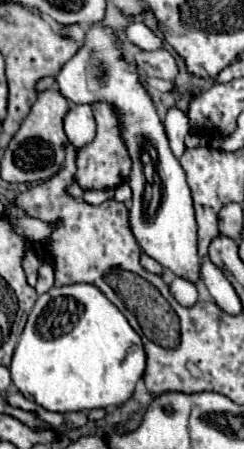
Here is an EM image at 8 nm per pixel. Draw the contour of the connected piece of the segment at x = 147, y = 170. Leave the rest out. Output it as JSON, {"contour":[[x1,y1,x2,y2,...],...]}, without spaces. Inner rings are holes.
{"contour":[[99,24,91,26,85,44,57,74,59,92,73,104,93,104,105,100,113,104,121,116,121,134,133,160,129,186,133,190,129,206,129,226,141,250,155,258,163,268,181,278,195,282,199,278,197,256,197,226,193,214,191,192,185,182,185,172,173,156,163,124,149,94,137,82,135,66,123,60,123,50,115,44,115,34]]}

